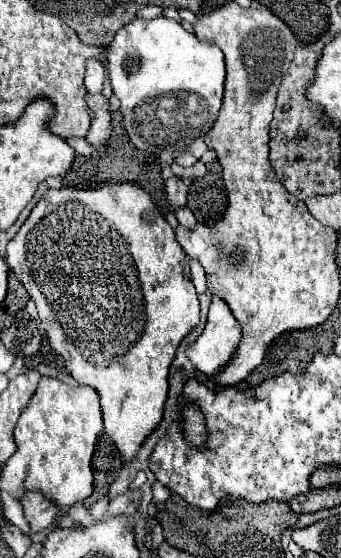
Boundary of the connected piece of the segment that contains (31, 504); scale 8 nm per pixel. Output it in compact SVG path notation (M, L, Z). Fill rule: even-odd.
M27 492L25 498L21 498L21 506L25 512L27 522L31 524L31 533L35 534L53 526L57 518L57 508L53 502L45 500L37 492Z

